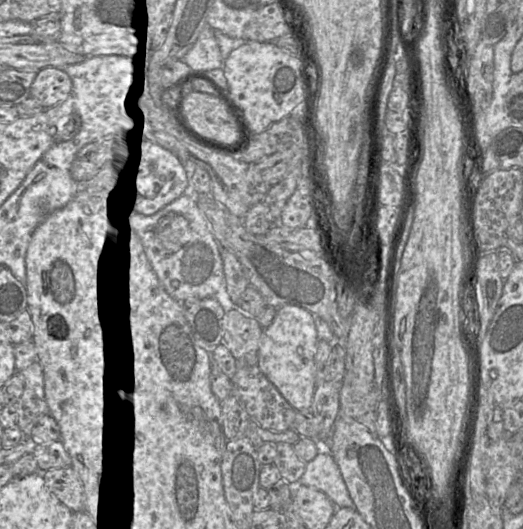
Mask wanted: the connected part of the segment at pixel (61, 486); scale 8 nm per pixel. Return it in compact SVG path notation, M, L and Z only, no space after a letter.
M68 466L43 472L44 487L70 513L80 513L81 482Z

